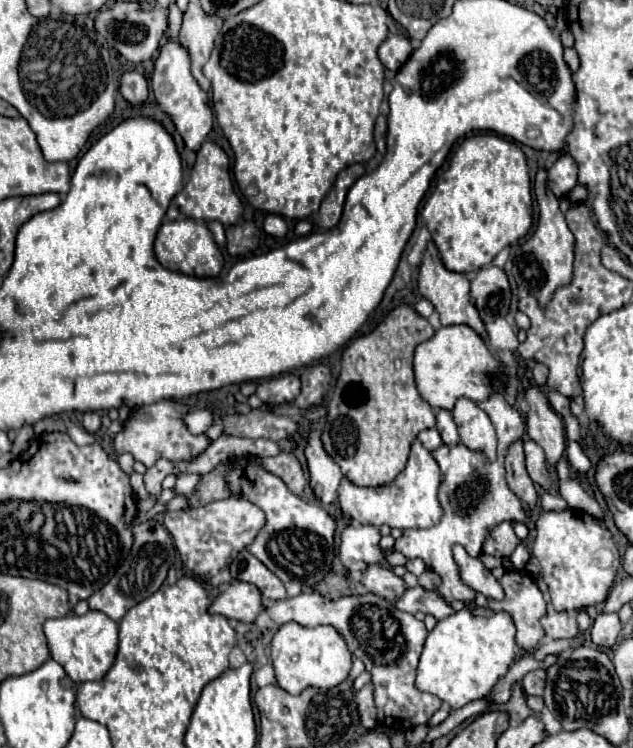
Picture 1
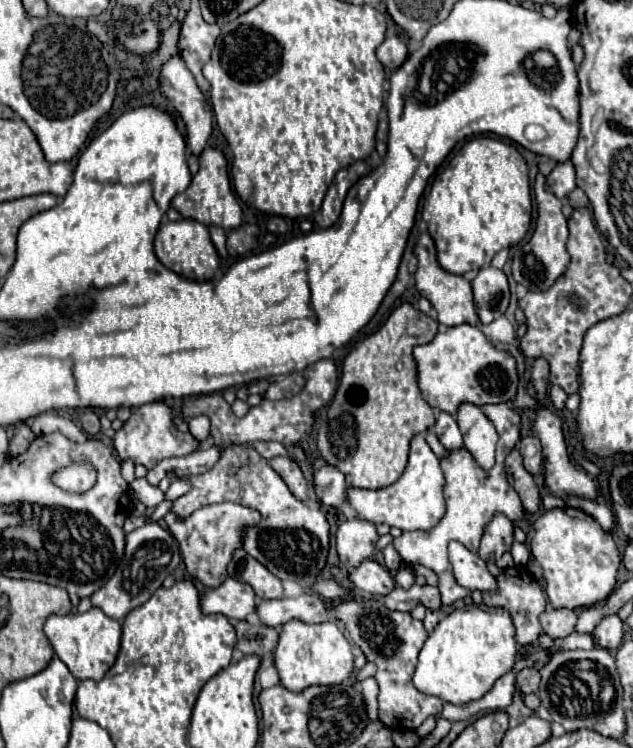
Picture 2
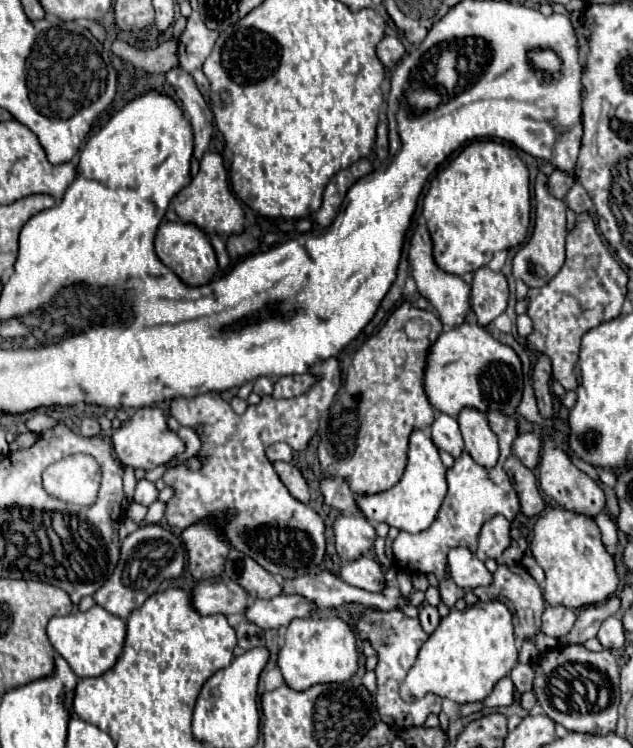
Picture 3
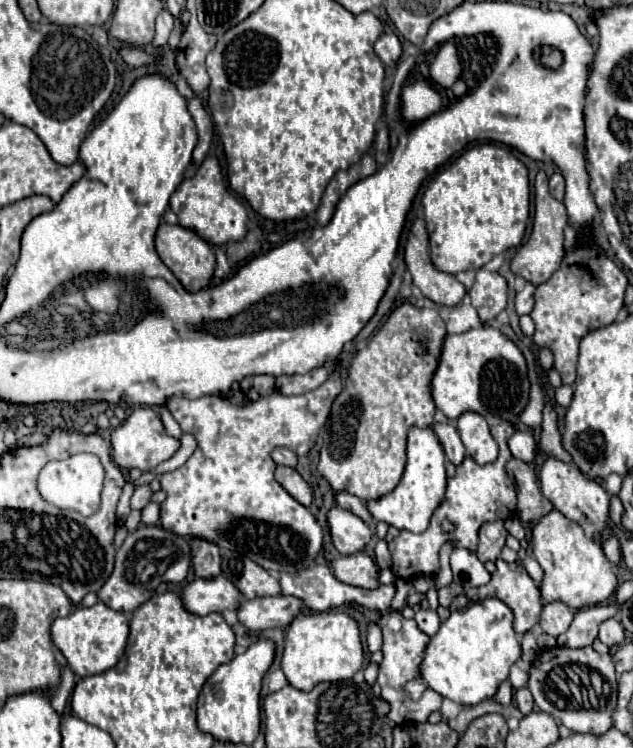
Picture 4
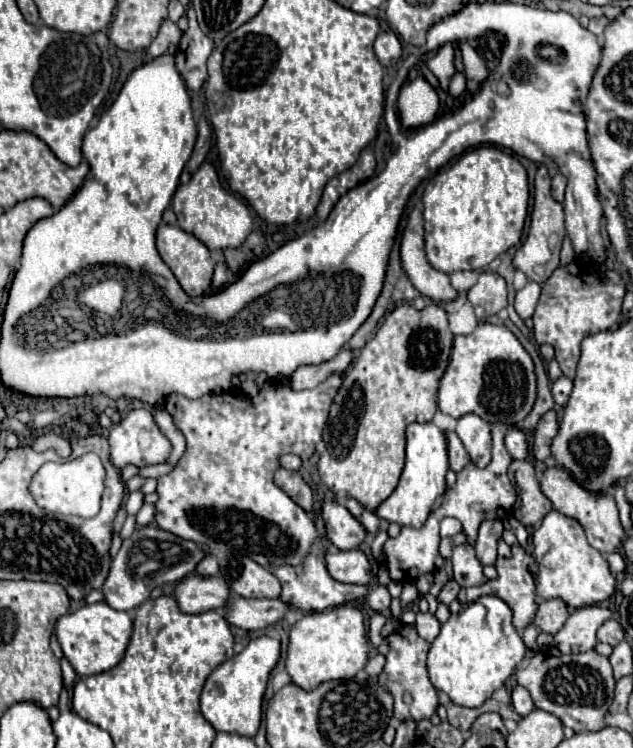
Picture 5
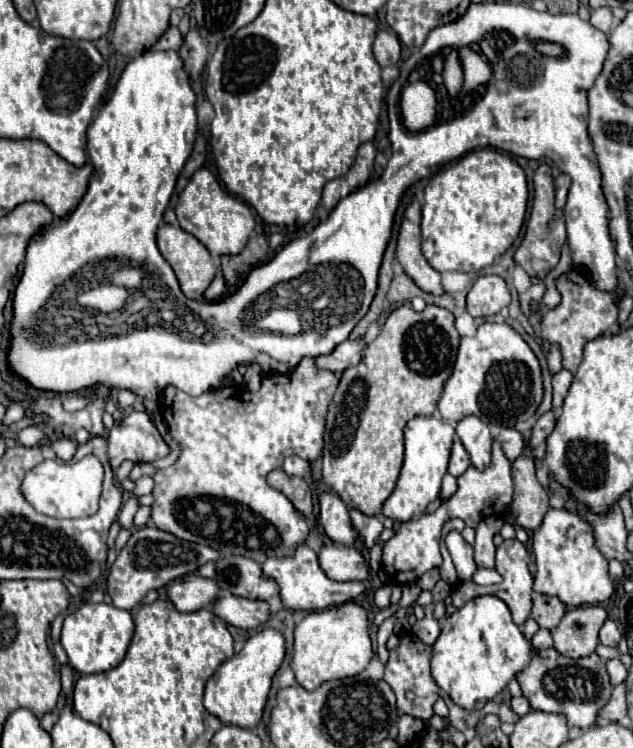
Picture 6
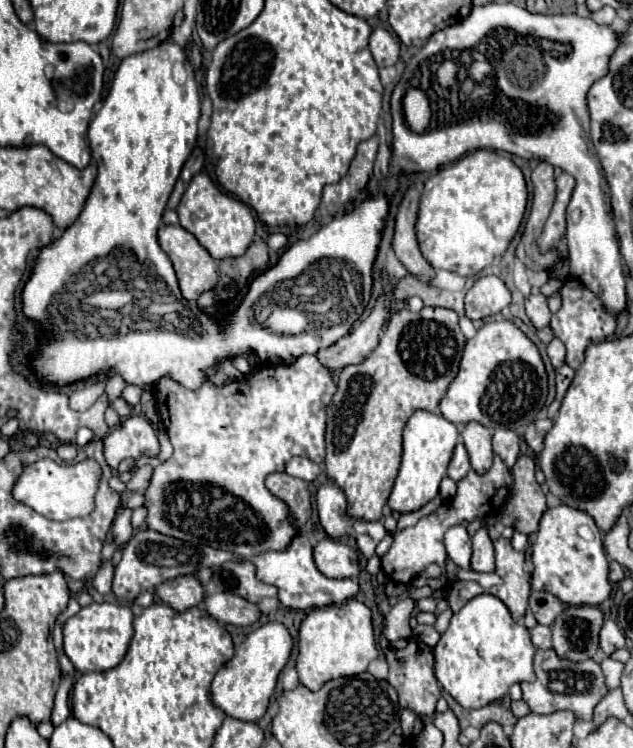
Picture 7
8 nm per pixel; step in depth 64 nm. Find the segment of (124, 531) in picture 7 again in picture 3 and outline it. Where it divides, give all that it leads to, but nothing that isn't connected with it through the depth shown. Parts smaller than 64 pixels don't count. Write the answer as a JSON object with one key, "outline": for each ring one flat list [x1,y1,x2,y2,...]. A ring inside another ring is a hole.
{"outline":[[138,480,136,492,134,492,134,502,142,504,142,506,150,506,156,500,158,500,156,486,152,482,148,482,148,480]]}

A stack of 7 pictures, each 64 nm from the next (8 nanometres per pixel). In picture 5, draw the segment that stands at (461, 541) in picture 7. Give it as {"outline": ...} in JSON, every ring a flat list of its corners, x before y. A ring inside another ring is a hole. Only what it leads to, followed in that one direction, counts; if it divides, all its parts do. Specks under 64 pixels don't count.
{"outline":[[470,544,454,546,450,562,452,562,452,570,454,570,454,580,460,586,478,586,478,584,484,584,482,564,476,560,474,548]]}

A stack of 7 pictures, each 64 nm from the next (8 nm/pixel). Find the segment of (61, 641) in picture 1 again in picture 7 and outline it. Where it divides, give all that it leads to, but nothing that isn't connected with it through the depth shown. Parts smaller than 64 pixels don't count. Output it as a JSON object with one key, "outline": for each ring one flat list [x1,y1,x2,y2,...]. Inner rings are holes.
{"outline":[[94,602,86,608,80,608,80,612,68,618,64,624,64,652,72,660,74,668,78,672,94,672,94,670,110,670,118,666,134,634,132,620,134,620,134,614,130,606,122,606,122,604]]}

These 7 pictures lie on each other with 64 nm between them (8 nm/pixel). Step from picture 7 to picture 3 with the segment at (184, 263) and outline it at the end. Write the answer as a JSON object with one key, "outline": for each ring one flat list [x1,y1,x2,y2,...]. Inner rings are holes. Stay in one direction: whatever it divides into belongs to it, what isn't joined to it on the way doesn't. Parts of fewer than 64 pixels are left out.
{"outline":[[162,222,156,232,156,254,186,286,204,286,218,270,216,254,208,236,194,224]]}

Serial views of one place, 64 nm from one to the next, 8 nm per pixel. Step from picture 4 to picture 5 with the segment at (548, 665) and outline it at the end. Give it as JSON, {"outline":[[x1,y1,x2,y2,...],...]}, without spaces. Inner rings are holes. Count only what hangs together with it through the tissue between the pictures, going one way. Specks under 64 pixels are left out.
{"outline":[[546,648,536,652,526,668,520,668,516,672,518,686,526,688,534,700,534,706,540,710,546,710,554,716,558,716,564,726,572,728,574,732,588,732,588,730,600,730,604,728,604,716,608,712,608,706,614,698,614,676,612,666,606,656,600,656,596,650,588,650,586,654,562,654,558,648]]}

